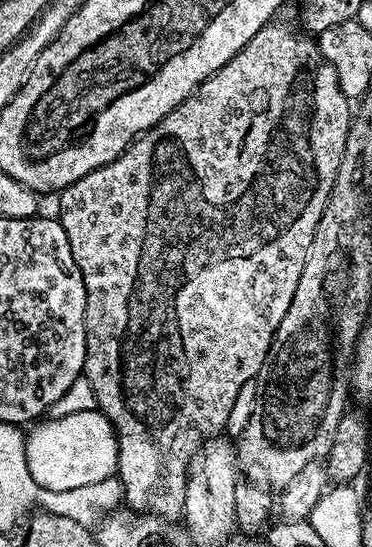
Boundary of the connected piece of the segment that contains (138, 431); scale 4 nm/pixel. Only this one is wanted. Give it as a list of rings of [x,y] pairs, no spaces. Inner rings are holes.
[[[272,20],[267,23],[233,60],[229,60],[213,76],[209,76],[202,82],[191,95],[173,112],[169,112],[153,128],[149,128],[145,133],[139,135],[135,141],[131,142],[109,164],[81,176],[72,186],[66,186],[58,195],[59,211],[57,217],[59,223],[65,228],[65,236],[69,240],[69,252],[73,252],[73,260],[77,260],[77,268],[83,277],[87,299],[85,300],[85,328],[87,329],[87,351],[85,352],[85,364],[83,365],[83,374],[89,380],[89,384],[95,393],[95,405],[102,414],[109,419],[111,425],[115,428],[115,436],[119,439],[119,468],[117,477],[123,483],[123,496],[126,505],[132,511],[141,514],[156,514],[159,518],[175,520],[183,513],[185,504],[185,494],[187,492],[187,471],[191,468],[191,463],[203,443],[208,438],[214,438],[222,435],[227,426],[227,421],[231,418],[231,413],[235,410],[235,405],[239,402],[239,393],[247,386],[250,378],[258,379],[263,372],[263,366],[267,363],[269,348],[273,344],[273,336],[277,328],[281,328],[281,320],[285,312],[289,312],[289,304],[293,304],[293,292],[297,292],[297,280],[301,280],[301,268],[305,268],[305,256],[309,256],[309,248],[313,244],[313,236],[317,232],[317,224],[321,220],[321,212],[325,212],[325,204],[329,200],[329,192],[333,188],[333,180],[337,176],[337,168],[341,168],[341,156],[345,152],[345,144],[349,136],[349,128],[353,117],[352,103],[341,92],[341,84],[337,80],[337,72],[333,64],[329,64],[323,59],[323,53],[319,50],[319,43],[310,33],[294,30],[287,22]]]

